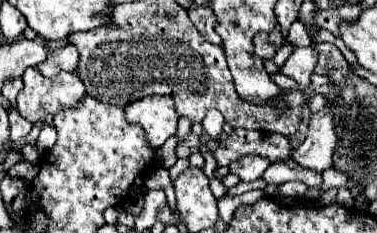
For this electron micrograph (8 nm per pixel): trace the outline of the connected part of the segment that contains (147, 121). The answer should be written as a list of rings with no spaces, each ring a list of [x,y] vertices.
[[[143,97],[125,107],[125,119],[141,125],[149,147],[159,149],[177,131],[177,113],[171,97]]]

